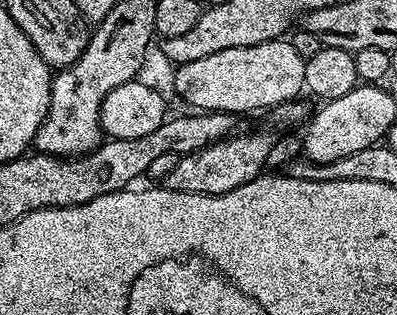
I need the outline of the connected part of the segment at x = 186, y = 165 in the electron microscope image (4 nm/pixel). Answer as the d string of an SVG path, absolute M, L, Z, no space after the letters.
M250 131L247 135L231 133L226 138L208 145L202 151L193 151L181 156L178 164L172 169L172 173L168 173L168 177L164 180L164 185L170 191L187 191L188 193L196 193L197 195L223 195L232 189L240 189L240 185L244 185L263 174L265 167L262 166L265 165L266 158L269 157L270 150L273 147L274 139L266 131Z

